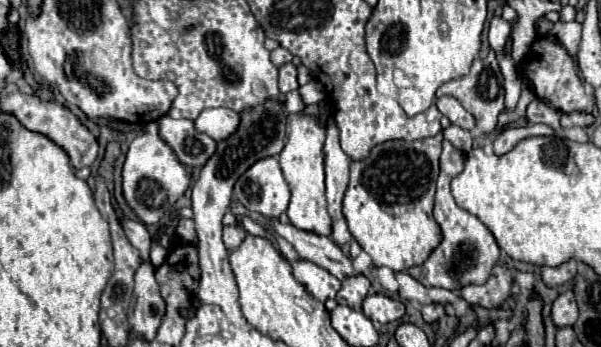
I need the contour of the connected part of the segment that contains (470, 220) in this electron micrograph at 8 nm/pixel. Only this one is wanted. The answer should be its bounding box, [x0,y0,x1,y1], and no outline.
[408,141,500,291]

